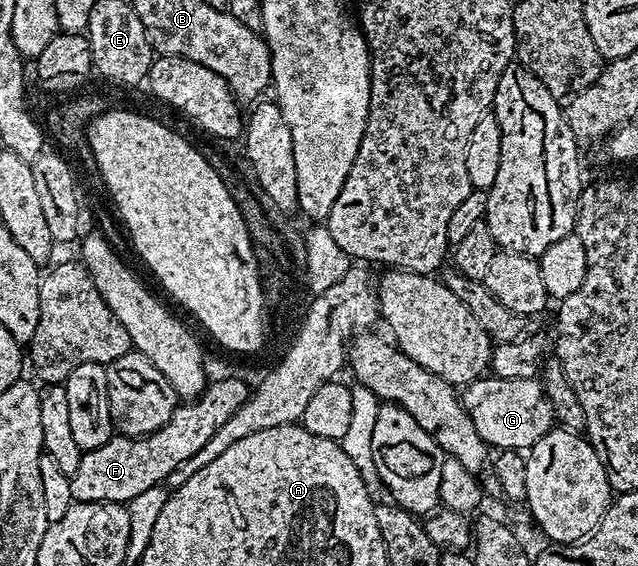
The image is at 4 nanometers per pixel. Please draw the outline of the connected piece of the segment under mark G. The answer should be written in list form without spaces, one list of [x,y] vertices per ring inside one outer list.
[[[476,377],[461,390],[463,410],[473,422],[473,428],[477,428],[481,440],[496,451],[530,451],[535,442],[541,440],[541,436],[548,434],[556,425],[555,413],[543,392],[542,381],[538,377],[483,377]]]

